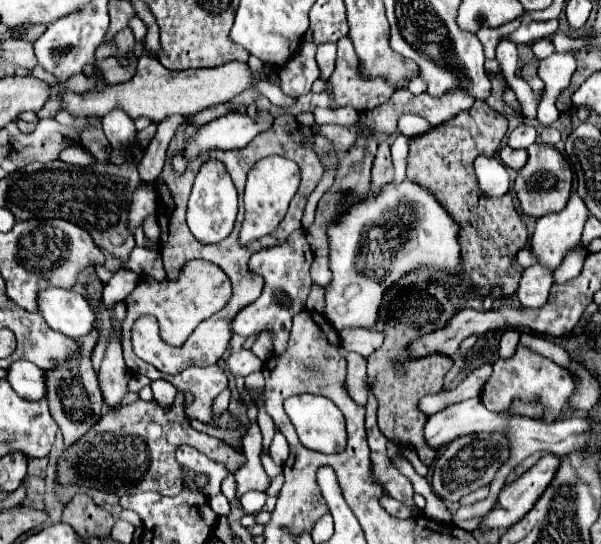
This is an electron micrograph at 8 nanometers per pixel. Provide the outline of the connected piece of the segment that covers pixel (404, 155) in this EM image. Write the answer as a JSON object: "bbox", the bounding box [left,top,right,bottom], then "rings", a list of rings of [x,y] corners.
{"bbox":[392,134,408,184],"rings":[[[398,134],[392,142],[392,162],[394,162],[394,184],[402,184],[406,180],[406,168],[408,168],[408,136]]]}

